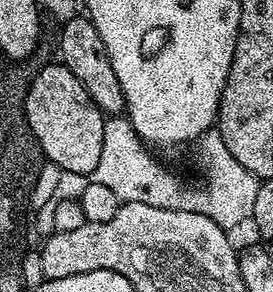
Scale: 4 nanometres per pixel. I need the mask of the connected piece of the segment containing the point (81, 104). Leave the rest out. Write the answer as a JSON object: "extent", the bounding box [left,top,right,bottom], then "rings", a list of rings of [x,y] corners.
{"extent":[26,63,106,175],"rings":[[[51,63],[48,69],[36,70],[26,91],[26,117],[44,153],[44,160],[51,166],[58,165],[62,174],[85,173],[92,175],[99,164],[103,148],[103,129],[106,114],[101,112],[87,95],[83,83],[60,63]]]}

